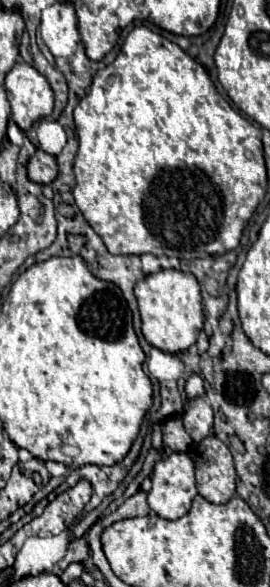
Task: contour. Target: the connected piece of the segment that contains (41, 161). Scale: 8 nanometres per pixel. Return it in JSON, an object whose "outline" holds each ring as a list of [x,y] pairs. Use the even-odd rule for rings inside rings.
{"outline":[[[36,150],[36,154],[30,156],[26,168],[28,168],[28,178],[36,184],[50,184],[58,176],[56,158],[42,150]]]}

